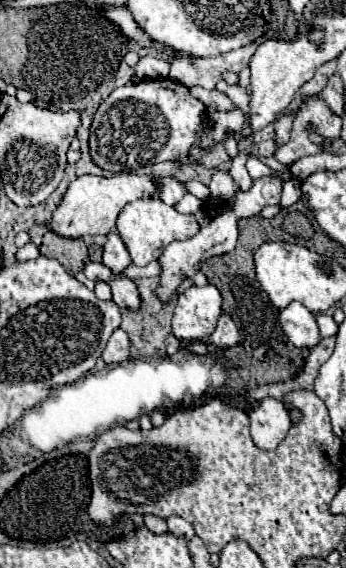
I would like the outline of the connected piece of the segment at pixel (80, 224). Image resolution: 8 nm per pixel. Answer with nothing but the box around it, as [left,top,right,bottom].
[46,173,160,237]

